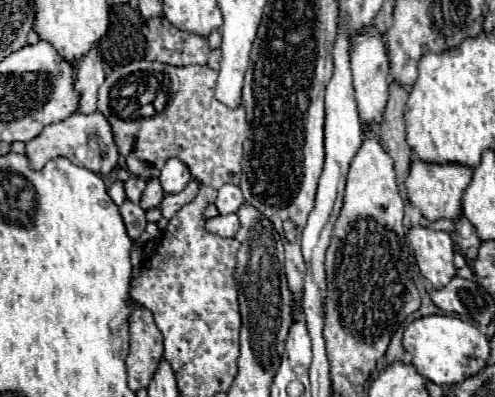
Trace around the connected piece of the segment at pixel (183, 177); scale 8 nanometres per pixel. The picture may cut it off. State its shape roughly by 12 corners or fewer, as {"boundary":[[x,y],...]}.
{"boundary":[[178,158],[160,174],[166,194],[182,192],[192,174]]}

